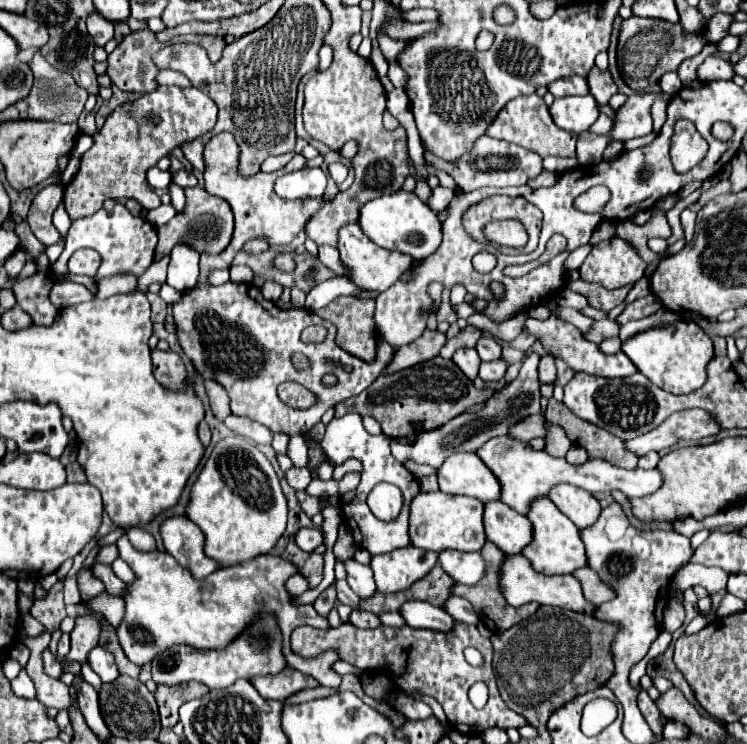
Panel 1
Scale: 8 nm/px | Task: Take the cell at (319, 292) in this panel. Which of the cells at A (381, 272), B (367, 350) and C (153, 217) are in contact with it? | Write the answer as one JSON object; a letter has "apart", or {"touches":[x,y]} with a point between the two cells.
{"A":{"touches":[352,282]},"B":{"touches":[336,297]},"C":"apart"}

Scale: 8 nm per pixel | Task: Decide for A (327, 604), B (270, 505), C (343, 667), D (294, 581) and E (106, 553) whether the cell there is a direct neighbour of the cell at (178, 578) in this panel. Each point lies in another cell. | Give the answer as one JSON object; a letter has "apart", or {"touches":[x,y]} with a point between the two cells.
{"A":{"touches":[317,612]},"B":{"touches":[243,561]},"C":{"touches":[336,671]},"D":{"touches":[285,586]},"E":{"touches":[117,550]}}

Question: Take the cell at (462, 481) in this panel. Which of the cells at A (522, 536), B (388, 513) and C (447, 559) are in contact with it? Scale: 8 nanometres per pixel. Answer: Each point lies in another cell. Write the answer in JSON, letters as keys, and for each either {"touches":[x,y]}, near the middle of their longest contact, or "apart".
{"A":{"touches":[491,500]},"B":"apart","C":"apart"}

